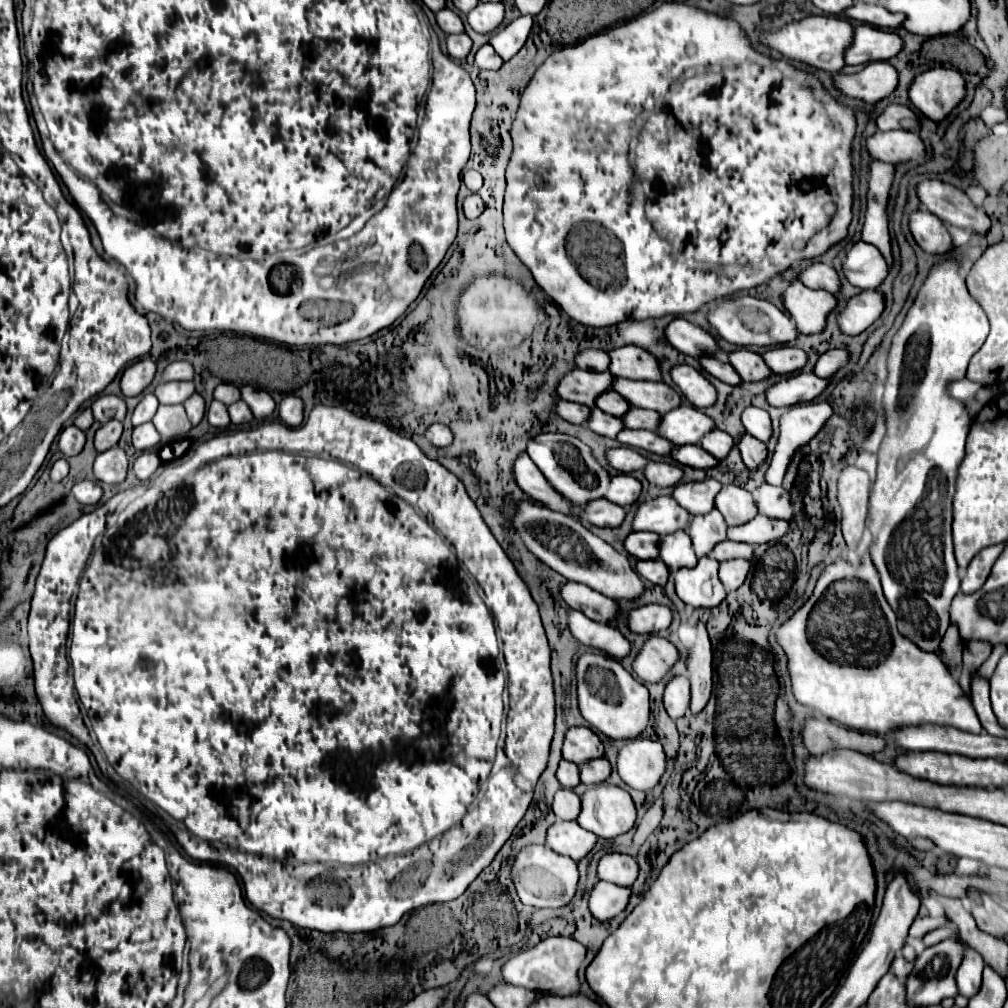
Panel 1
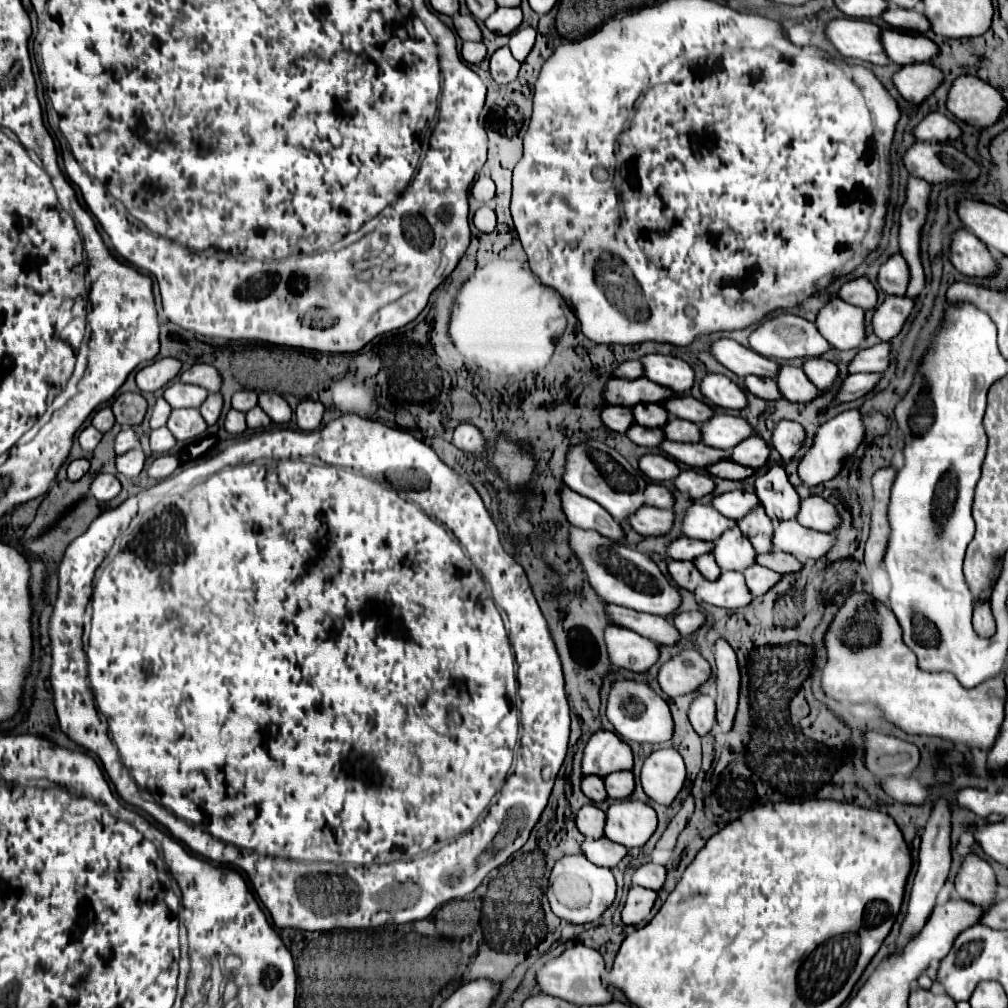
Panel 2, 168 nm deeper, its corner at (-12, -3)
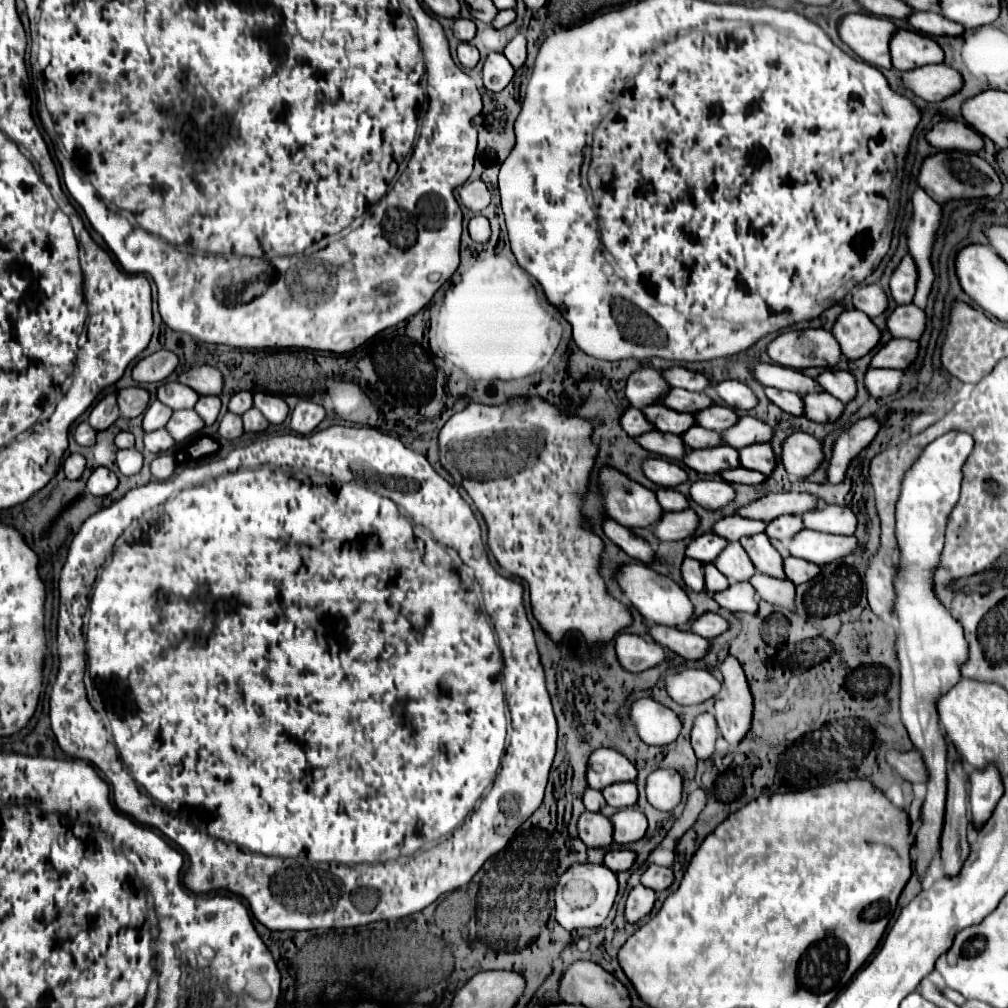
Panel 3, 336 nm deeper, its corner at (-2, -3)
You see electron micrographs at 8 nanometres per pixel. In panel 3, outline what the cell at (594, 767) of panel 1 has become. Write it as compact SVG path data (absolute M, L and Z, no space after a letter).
M614 783L612 787L604 787L602 795L608 805L612 805L616 809L624 809L624 807L636 805L638 787L636 787L636 783Z

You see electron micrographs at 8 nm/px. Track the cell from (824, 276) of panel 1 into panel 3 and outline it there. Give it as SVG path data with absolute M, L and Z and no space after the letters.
M860 285L852 289L854 307L864 311L868 317L878 317L888 309L888 295L880 285Z

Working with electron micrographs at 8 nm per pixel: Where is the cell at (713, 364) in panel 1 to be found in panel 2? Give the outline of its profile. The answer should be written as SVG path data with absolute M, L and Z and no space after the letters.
M748 375L748 377L744 377L744 387L746 387L750 393L754 393L756 397L760 397L760 399L768 399L768 401L780 399L778 387L774 387L774 381L772 381L772 379Z

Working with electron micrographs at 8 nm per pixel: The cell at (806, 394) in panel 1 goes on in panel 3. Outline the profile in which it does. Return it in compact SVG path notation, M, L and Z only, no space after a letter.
M870 369L866 373L866 389L872 397L886 397L900 389L904 371L896 369Z

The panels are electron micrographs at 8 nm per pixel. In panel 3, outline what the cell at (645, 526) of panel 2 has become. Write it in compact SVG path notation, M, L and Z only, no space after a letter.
M694 509L664 513L662 521L656 523L656 535L660 541L682 541L692 537L700 527L700 517Z

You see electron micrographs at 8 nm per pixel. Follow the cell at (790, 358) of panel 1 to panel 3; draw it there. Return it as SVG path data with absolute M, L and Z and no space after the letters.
M826 369L816 381L836 399L842 403L850 403L856 397L856 377L850 371L838 371L838 369Z

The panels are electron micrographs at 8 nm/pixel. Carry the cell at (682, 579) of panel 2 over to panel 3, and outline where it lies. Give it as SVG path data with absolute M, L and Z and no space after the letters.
M684 559L682 563L682 577L686 581L686 585L692 591L702 591L704 589L704 571L702 571L702 563L696 559Z

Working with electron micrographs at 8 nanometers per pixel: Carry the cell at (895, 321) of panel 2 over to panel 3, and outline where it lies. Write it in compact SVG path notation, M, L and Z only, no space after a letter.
M900 305L890 315L888 329L894 337L920 339L926 331L926 313L916 305Z

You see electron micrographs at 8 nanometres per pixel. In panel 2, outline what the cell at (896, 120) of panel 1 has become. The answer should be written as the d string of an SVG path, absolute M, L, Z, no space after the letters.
M930 113L914 127L912 135L914 139L920 139L920 141L946 141L946 139L960 137L960 129L946 115Z

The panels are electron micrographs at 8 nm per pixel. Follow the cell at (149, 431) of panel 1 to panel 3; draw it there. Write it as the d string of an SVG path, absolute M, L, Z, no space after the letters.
M158 429L158 431L152 431L152 433L144 435L144 445L146 445L148 451L160 455L174 445L174 439L166 429Z

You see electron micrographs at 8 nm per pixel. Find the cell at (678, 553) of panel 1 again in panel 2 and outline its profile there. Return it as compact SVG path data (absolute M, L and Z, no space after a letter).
M706 553L706 555L696 557L692 563L694 563L694 567L696 567L696 569L706 577L706 579L718 579L720 569L718 569L718 565L714 563L712 553Z

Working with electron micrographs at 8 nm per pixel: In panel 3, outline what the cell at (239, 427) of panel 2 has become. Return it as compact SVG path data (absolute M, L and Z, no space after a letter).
M226 413L224 419L222 419L222 423L220 423L218 433L220 433L220 437L224 437L224 439L238 439L238 437L244 433L244 429L242 429L242 419L236 417L236 415L232 415L232 413Z

